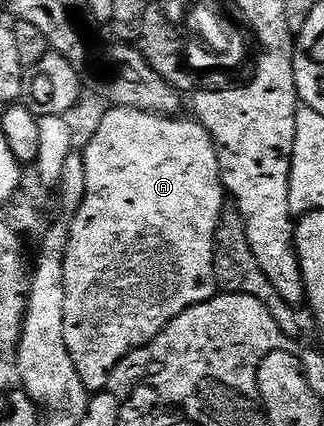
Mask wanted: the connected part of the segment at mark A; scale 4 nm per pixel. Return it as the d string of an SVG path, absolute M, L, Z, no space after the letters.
M112 106L107 109L105 116L102 118L101 126L94 134L90 144L83 148L82 155L84 165L86 166L86 194L84 200L80 203L80 209L71 217L70 229L68 232L68 249L66 250L66 258L64 259L64 289L66 290L66 310L64 311L64 325L66 326L66 350L70 350L70 354L74 358L74 370L78 370L78 378L82 378L82 386L86 386L89 393L95 394L107 389L108 379L114 370L114 366L118 366L124 359L133 352L135 348L145 348L154 338L158 338L158 334L164 332L164 328L170 322L174 322L174 318L178 318L178 314L182 314L187 308L198 306L202 302L211 300L217 295L218 285L216 283L216 271L214 270L214 254L216 253L216 231L220 225L220 216L226 211L226 193L224 190L224 177L220 171L220 154L216 147L216 143L212 140L212 135L201 126L200 121L195 118L189 120L180 120L181 118L173 118L171 116L159 116L157 112L144 112L141 108L119 108Z

